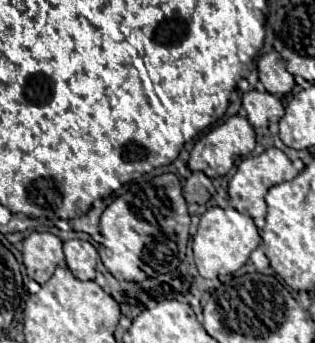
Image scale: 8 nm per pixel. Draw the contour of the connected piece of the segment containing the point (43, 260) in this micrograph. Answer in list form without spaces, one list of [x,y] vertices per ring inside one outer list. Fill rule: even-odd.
[[[33,231],[23,241],[21,253],[23,253],[23,263],[27,267],[27,275],[35,279],[39,285],[47,283],[55,267],[65,261],[61,245],[63,241],[57,235],[37,233],[37,231]]]

